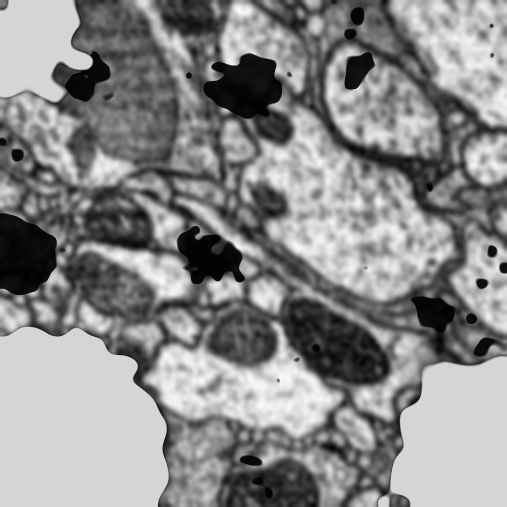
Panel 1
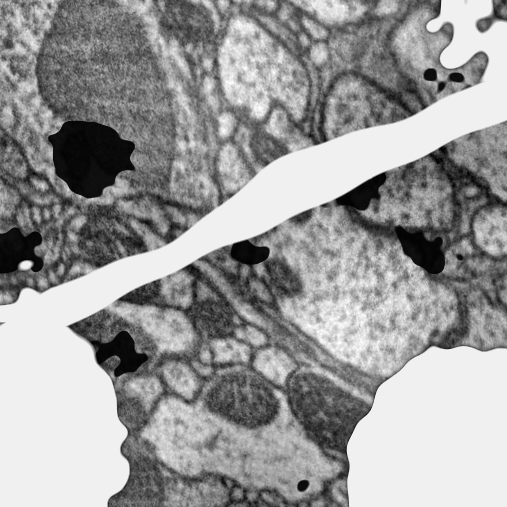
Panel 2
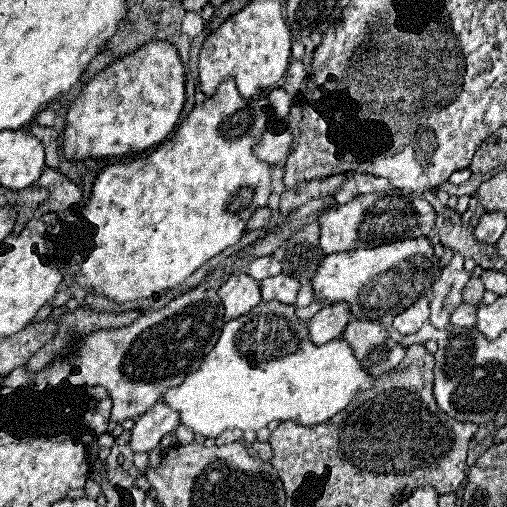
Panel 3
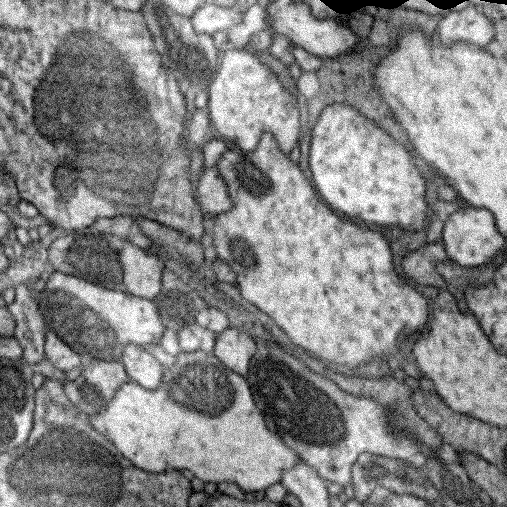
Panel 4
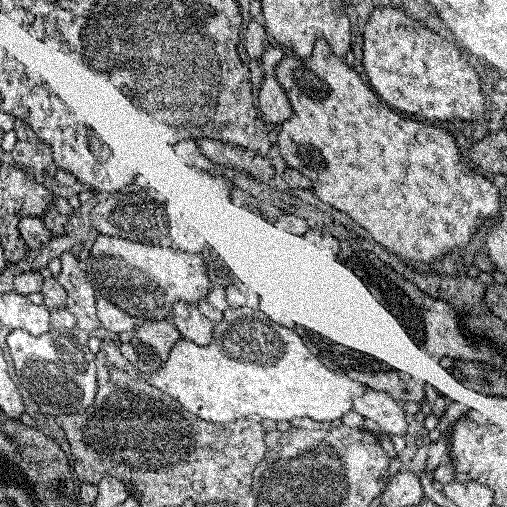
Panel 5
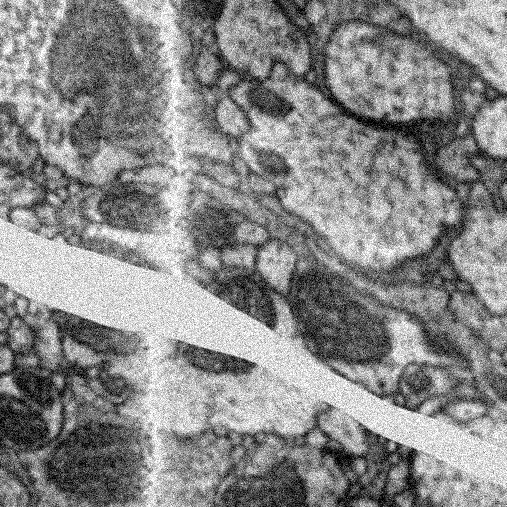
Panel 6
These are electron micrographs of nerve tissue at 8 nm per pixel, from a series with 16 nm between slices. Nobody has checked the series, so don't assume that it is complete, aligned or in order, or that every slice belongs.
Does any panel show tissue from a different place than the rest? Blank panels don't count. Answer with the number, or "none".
none

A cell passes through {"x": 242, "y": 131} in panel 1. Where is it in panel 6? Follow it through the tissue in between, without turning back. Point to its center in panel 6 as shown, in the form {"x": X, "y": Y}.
{"x": 232, "y": 122}

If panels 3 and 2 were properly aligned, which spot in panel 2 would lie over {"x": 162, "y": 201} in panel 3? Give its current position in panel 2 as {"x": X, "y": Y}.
{"x": 358, "y": 281}

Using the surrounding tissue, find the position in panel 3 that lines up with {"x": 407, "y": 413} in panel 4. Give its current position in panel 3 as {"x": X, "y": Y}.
{"x": 62, "y": 342}

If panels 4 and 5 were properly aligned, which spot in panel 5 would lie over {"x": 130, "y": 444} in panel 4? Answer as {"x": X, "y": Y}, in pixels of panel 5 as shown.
{"x": 194, "y": 399}

